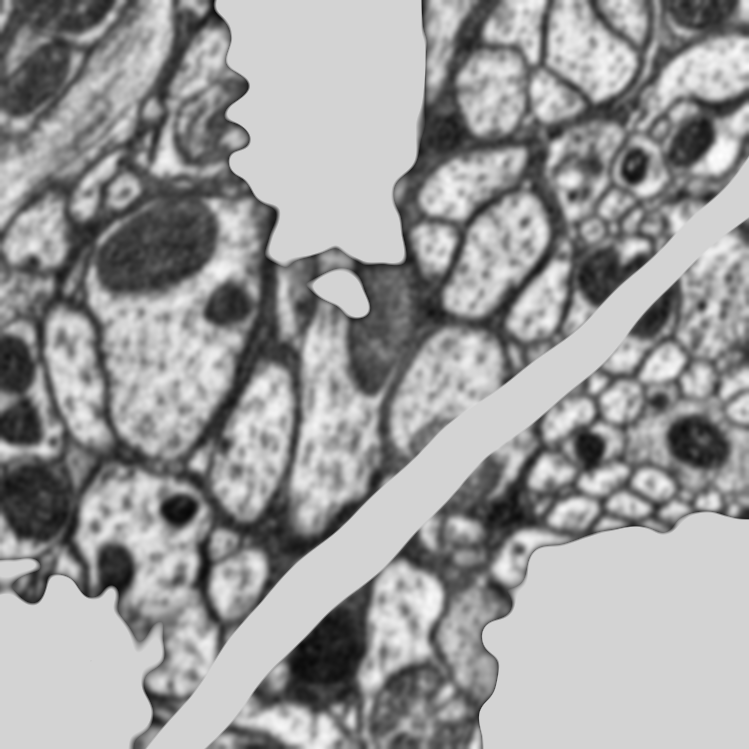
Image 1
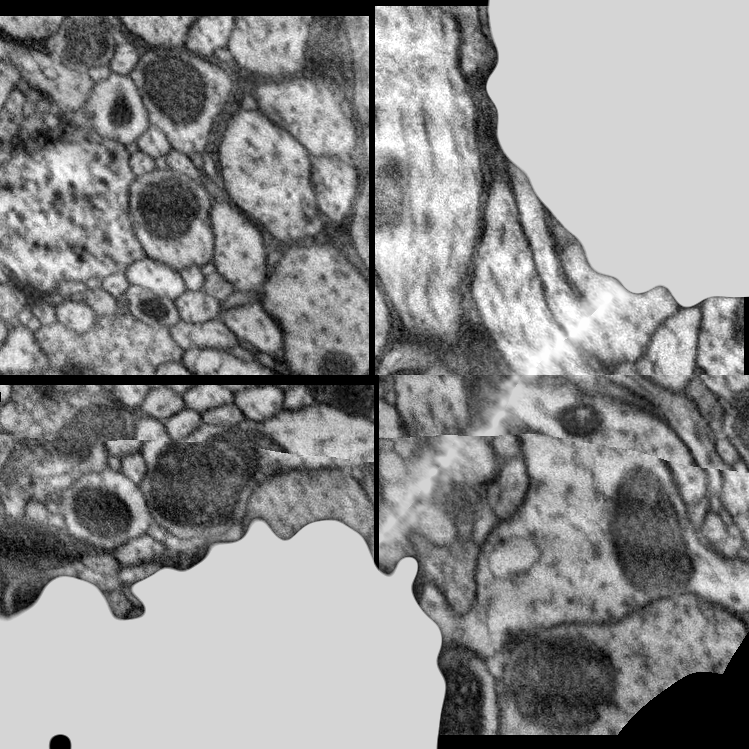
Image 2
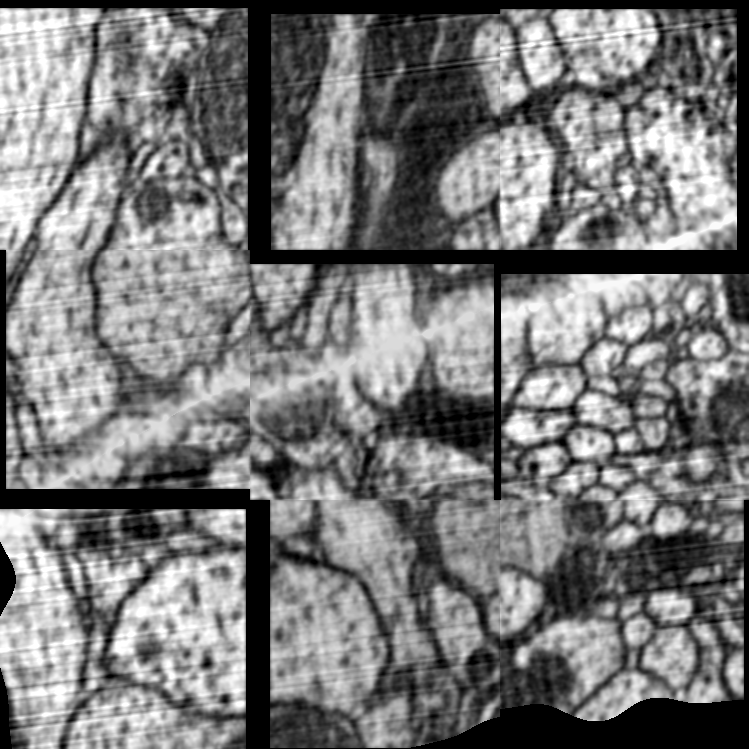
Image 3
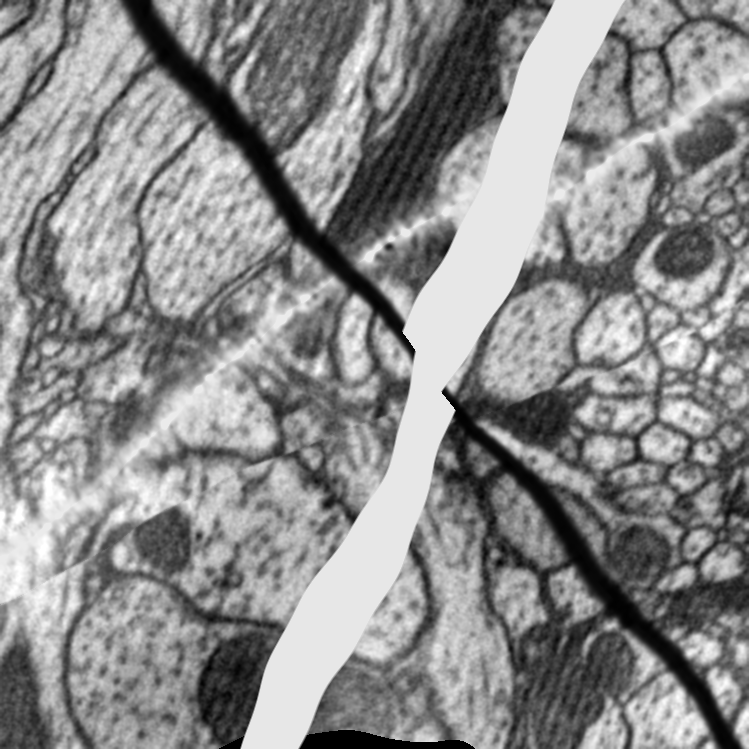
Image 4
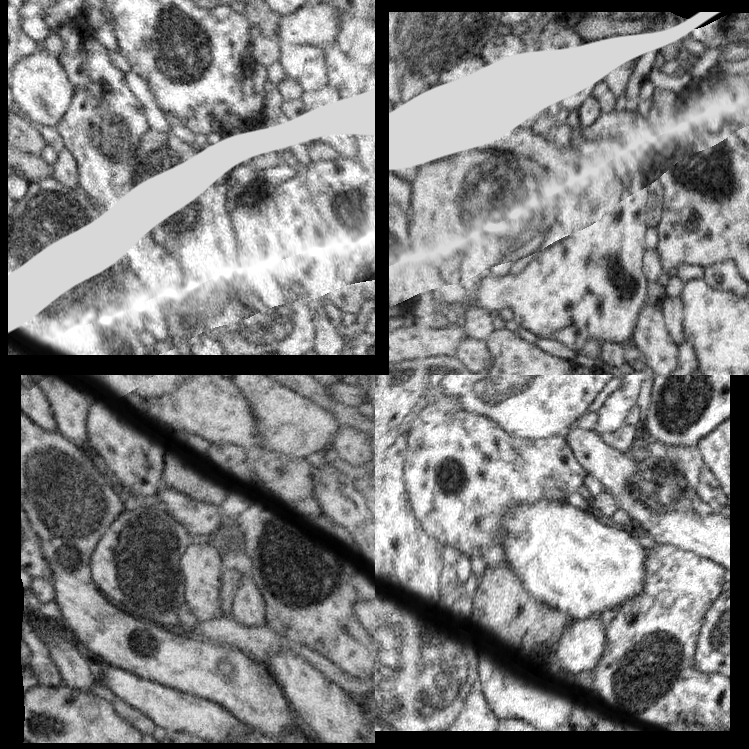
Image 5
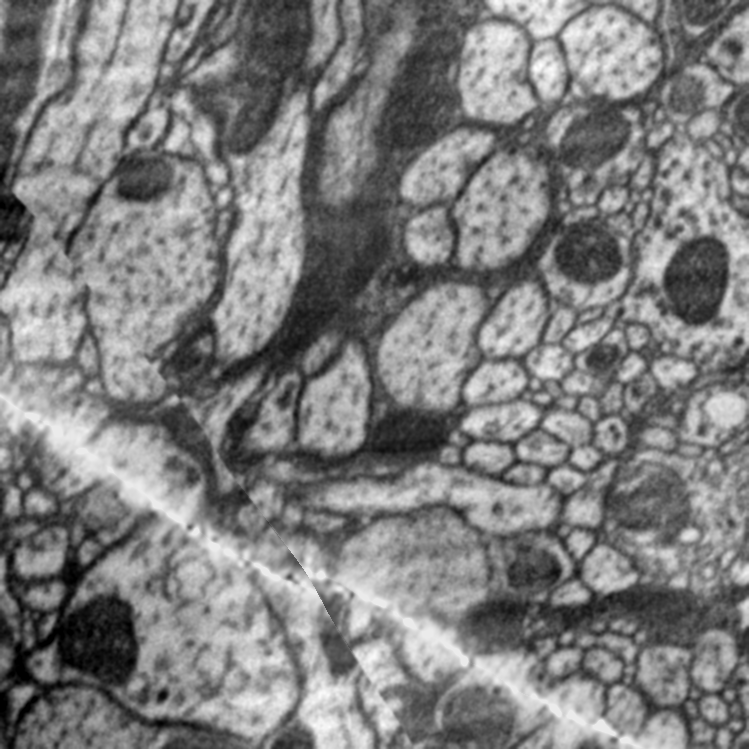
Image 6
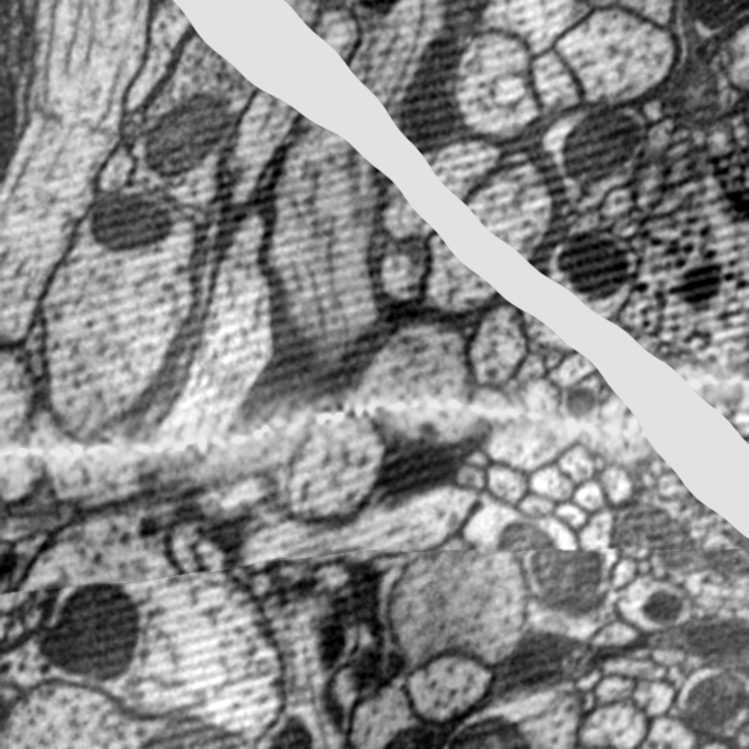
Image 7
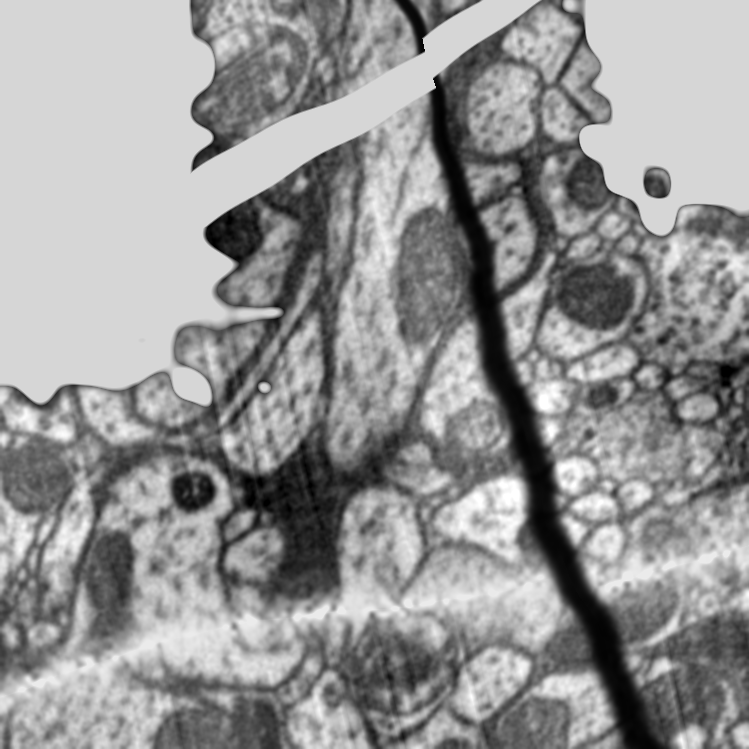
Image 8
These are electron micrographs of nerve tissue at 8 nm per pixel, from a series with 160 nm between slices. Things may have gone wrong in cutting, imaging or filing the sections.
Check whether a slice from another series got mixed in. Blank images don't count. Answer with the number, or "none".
5

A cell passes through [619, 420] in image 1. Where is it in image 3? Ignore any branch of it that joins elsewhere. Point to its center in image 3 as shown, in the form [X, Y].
[608, 355]

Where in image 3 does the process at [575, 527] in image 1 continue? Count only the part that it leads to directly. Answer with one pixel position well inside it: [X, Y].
[539, 465]

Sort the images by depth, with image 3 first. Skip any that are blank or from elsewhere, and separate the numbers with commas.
3, 4, 6, 7, 2, 8, 1

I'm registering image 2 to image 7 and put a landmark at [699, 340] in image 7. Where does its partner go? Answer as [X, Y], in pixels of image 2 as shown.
[70, 281]

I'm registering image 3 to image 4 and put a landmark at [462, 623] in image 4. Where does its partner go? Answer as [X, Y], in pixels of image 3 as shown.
[403, 660]

